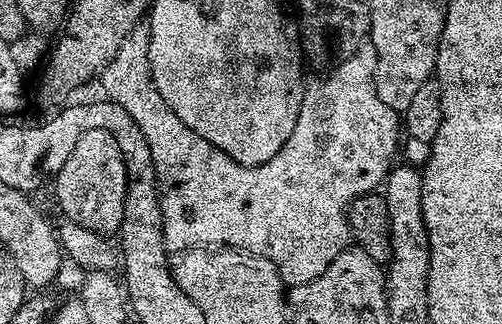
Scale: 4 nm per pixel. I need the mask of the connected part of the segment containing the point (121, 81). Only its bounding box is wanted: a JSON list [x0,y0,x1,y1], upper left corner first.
[99,24,169,134]

